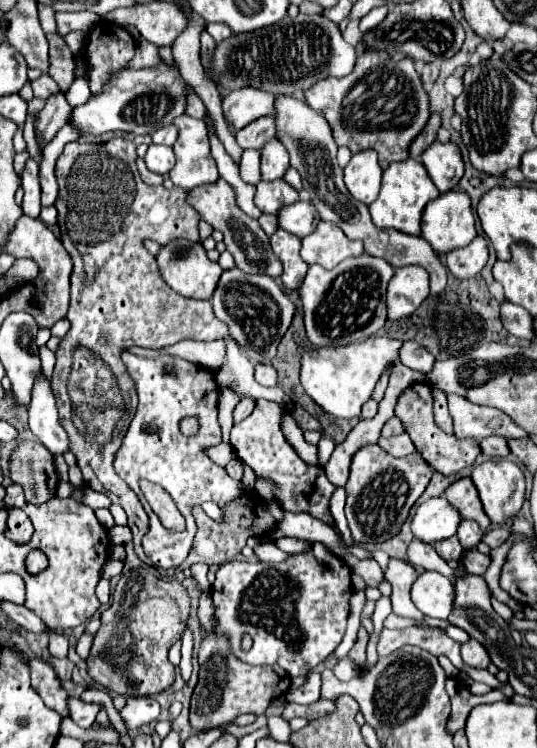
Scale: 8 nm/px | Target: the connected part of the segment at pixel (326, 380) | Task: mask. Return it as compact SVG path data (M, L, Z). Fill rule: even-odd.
M379 336L359 344L309 350L303 354L303 360L301 360L301 384L305 392L327 414L335 418L355 418L361 414L361 406L371 398L375 384L379 376L385 372L385 368L399 360L401 346L403 346L401 340Z

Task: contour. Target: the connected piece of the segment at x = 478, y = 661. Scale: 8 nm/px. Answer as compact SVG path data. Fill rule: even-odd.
M473 638L467 640L465 644L461 644L461 658L465 664L469 664L473 668L487 668L491 662L487 650Z

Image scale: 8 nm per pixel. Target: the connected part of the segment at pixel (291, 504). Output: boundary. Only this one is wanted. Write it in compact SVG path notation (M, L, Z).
M257 400L253 414L235 424L231 430L231 446L235 448L239 460L253 468L257 478L267 478L275 484L273 496L281 502L281 508L293 514L305 512L329 526L333 526L333 516L329 512L329 500L335 492L335 486L327 480L321 466L307 466L295 450L287 444L281 432L281 420L285 410L277 402Z

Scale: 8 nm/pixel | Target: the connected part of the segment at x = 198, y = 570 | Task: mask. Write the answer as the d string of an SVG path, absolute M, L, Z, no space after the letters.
M193 564L193 566L191 566L193 578L201 584L201 588L203 588L203 590L207 590L207 588L209 588L209 582L207 582L207 570L209 570L209 566L207 566L207 564Z

